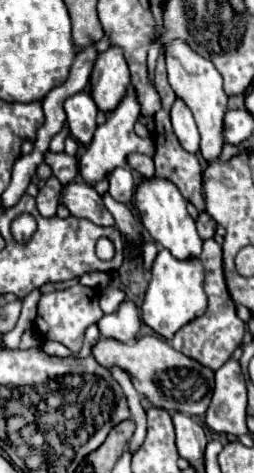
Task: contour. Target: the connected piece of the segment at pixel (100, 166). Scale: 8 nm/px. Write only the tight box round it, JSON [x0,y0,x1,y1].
[80,85,154,185]

